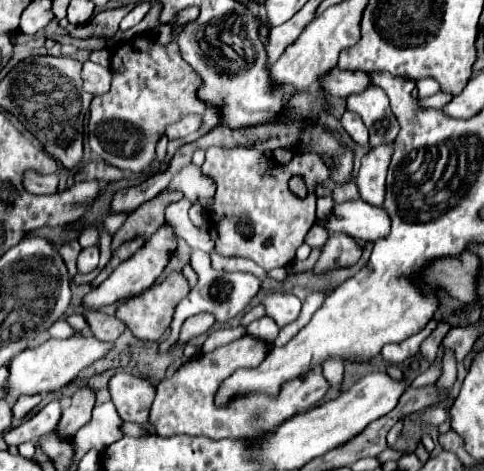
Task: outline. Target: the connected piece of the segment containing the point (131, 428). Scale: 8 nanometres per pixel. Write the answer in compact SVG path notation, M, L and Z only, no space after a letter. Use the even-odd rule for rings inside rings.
M122 423L122 433L124 435L130 435L130 437L144 437L144 435L150 435L146 427L140 427L138 423Z

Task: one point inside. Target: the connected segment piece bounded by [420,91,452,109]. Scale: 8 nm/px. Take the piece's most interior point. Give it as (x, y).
(440, 99)

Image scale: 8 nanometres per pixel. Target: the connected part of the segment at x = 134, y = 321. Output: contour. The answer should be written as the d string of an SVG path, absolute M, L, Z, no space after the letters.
M172 271L164 281L152 285L144 293L140 293L140 295L128 299L126 303L118 305L116 317L134 333L134 337L138 337L142 341L158 341L166 333L166 329L170 329L172 315L176 311L176 303L180 303L180 299L184 299L184 295L188 295L188 291L190 291L190 287L188 287L184 273Z

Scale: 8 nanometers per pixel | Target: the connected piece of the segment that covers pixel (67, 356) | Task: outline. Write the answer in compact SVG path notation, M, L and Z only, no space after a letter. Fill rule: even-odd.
M76 335L70 339L48 339L42 345L24 349L20 355L16 355L10 361L10 367L8 367L10 375L8 375L6 383L8 383L8 387L12 387L12 391L8 391L8 403L14 405L20 395L40 395L40 393L50 393L50 391L58 391L58 389L66 387L68 383L72 383L76 379L76 375L84 367L88 367L96 359L104 357L110 351L110 347L112 347L112 343L98 341L96 337Z

